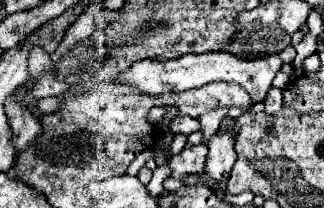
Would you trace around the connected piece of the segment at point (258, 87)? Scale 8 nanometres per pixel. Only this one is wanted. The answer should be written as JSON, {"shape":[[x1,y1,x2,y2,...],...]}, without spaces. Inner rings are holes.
{"shape":[[210,51,202,55,184,55,178,59,170,59,170,61,150,61,150,59,136,61,126,73,122,73,120,83,132,85,150,95,164,95,170,91,194,89,194,87,200,87,212,81,228,81,228,83,242,85,246,93,252,97,252,103,256,105,264,101,268,89,272,87,272,79,282,69,282,65,284,61,278,55,262,57,262,59,242,59,228,51]]}

